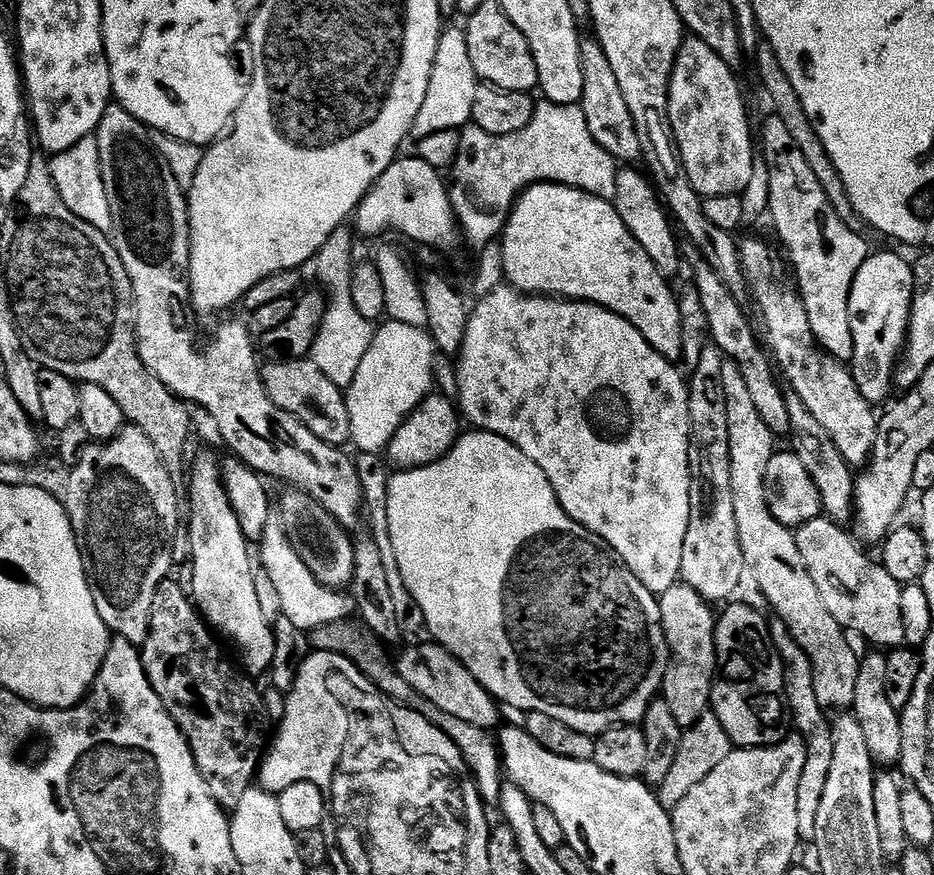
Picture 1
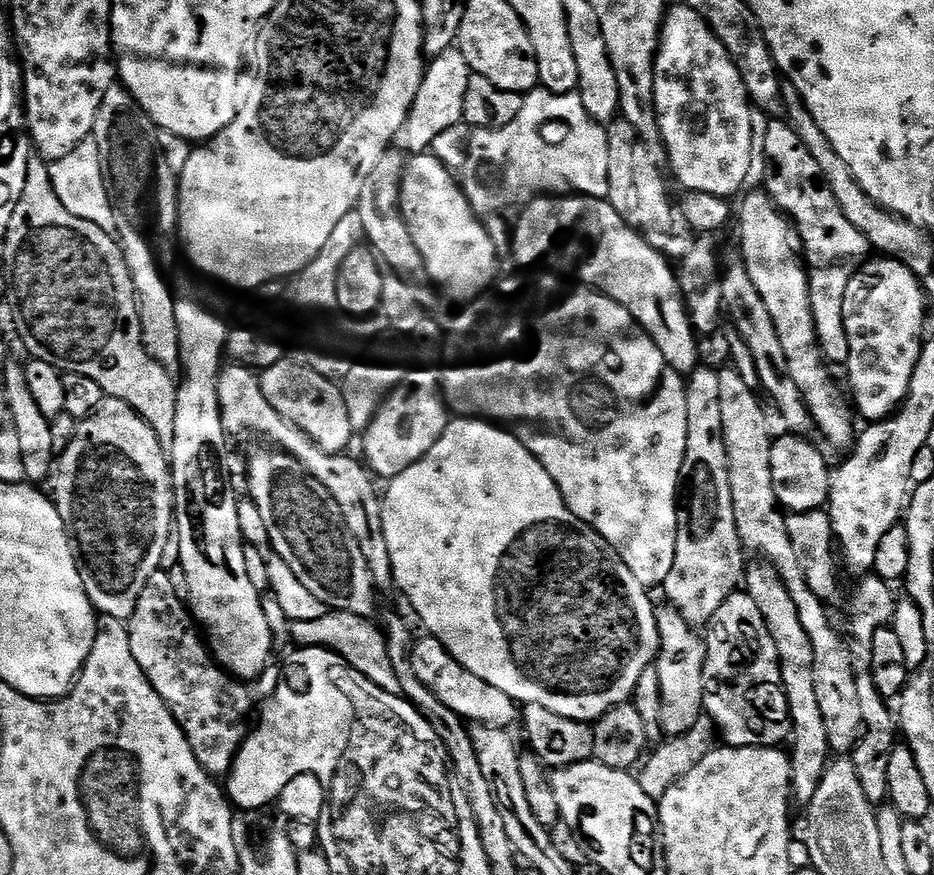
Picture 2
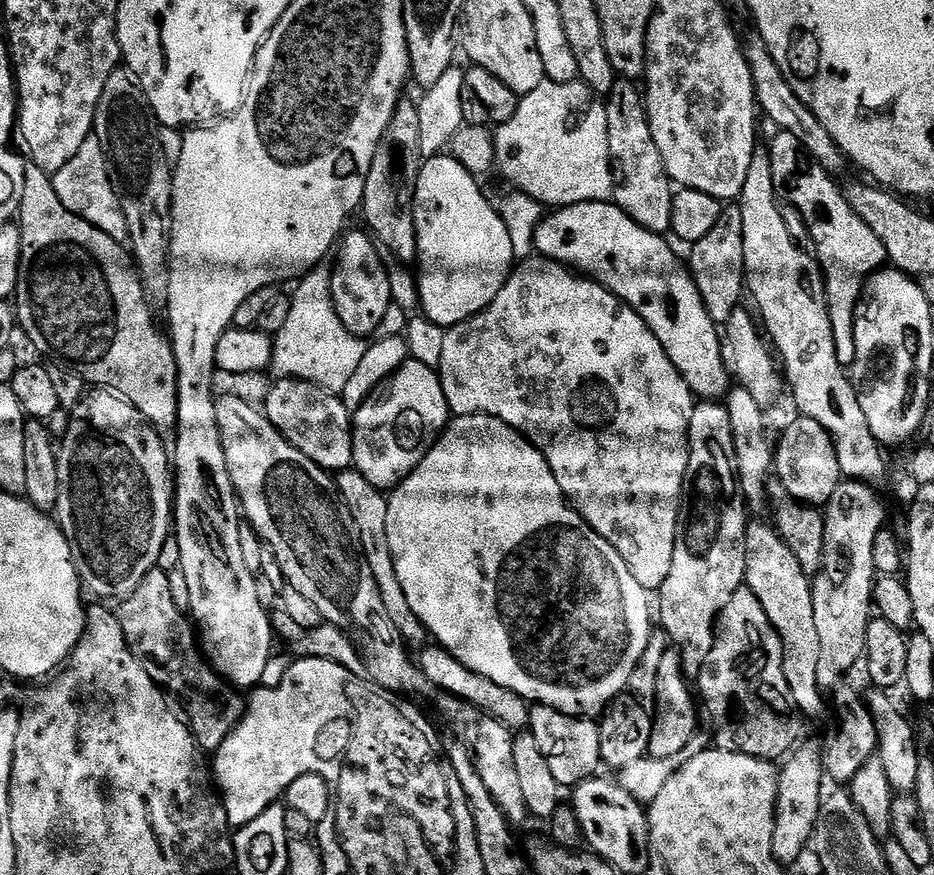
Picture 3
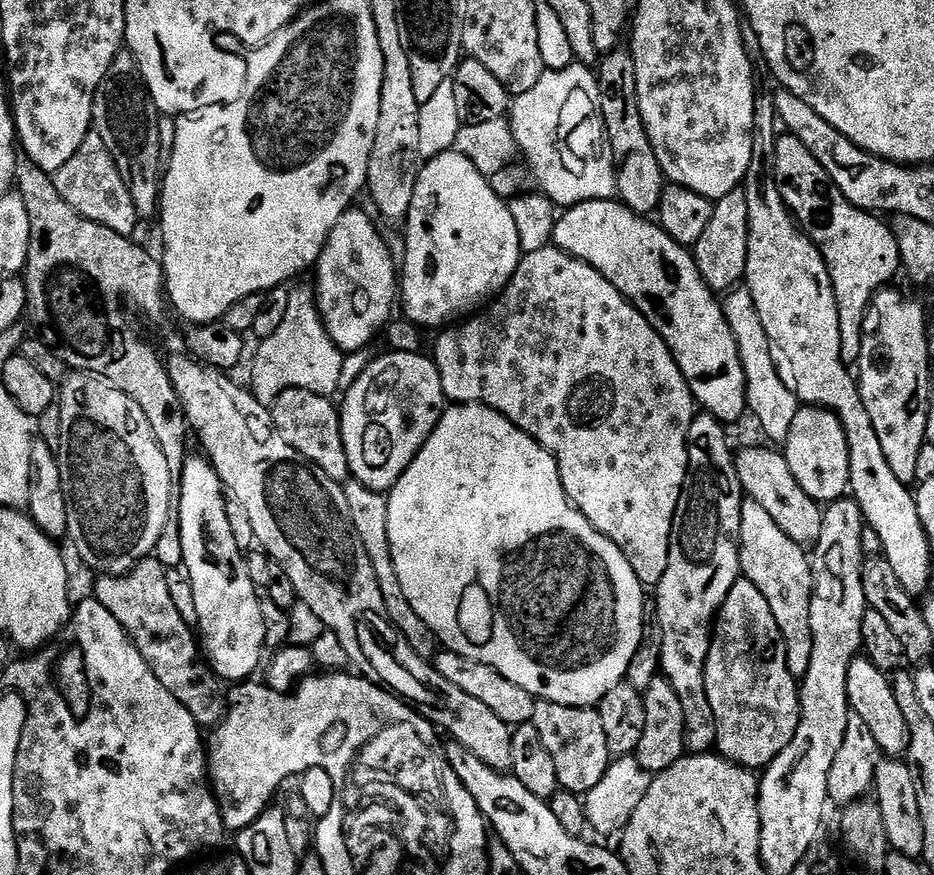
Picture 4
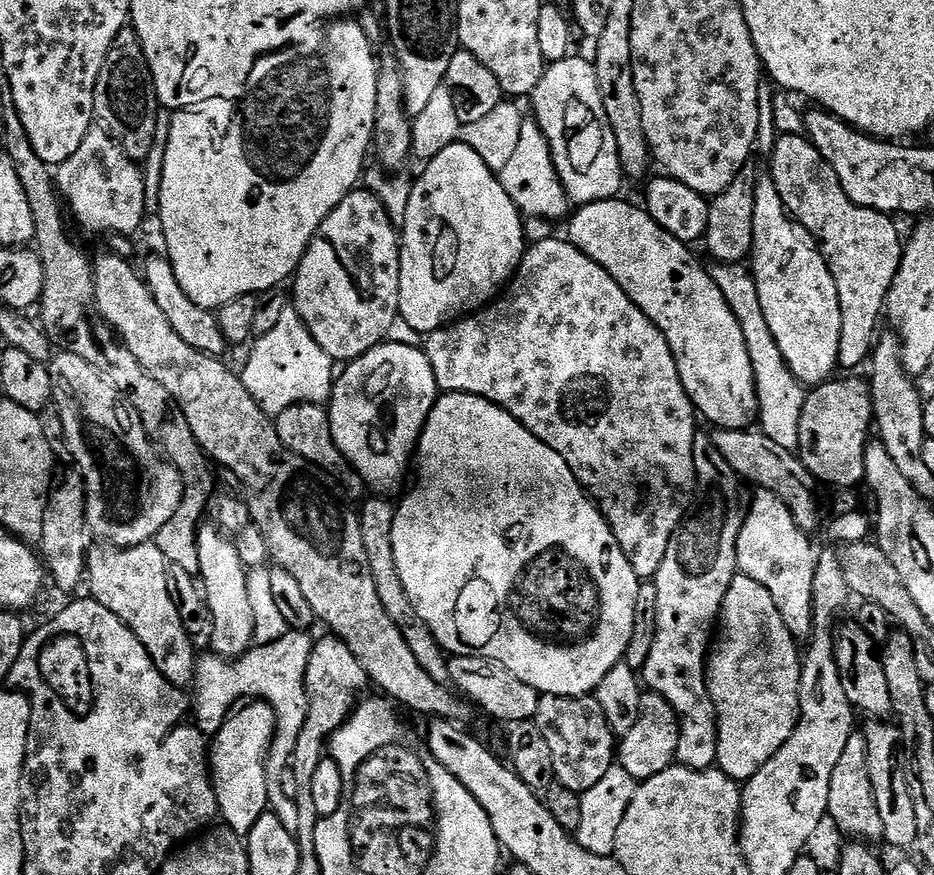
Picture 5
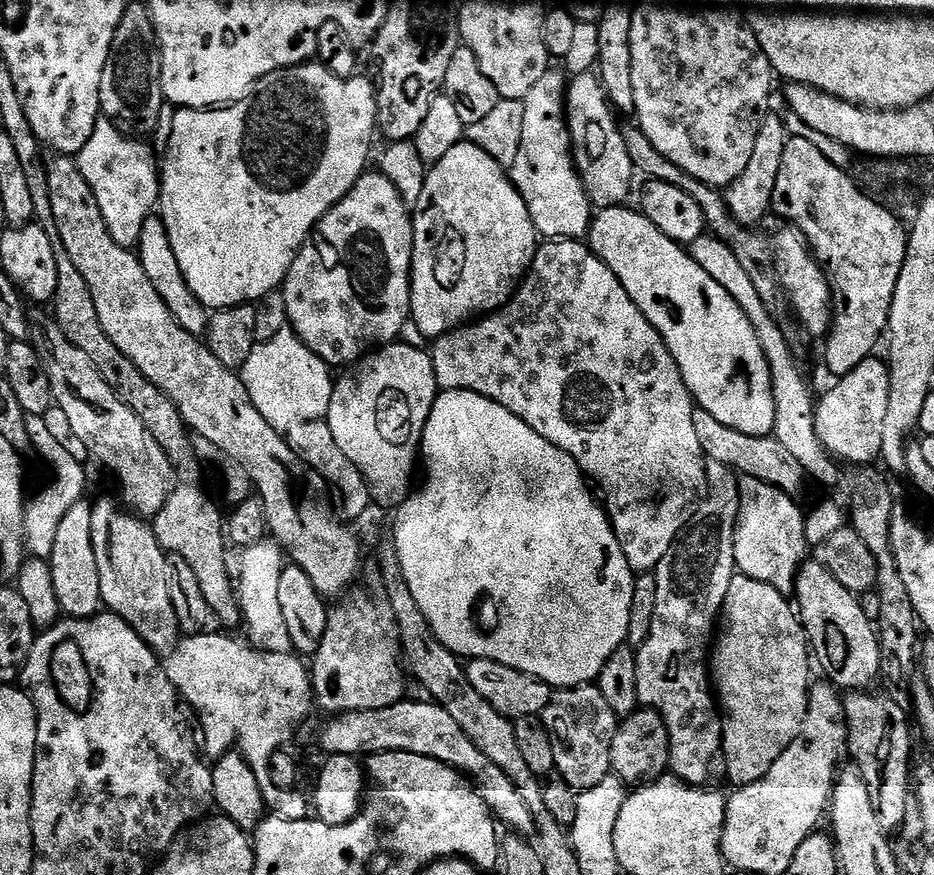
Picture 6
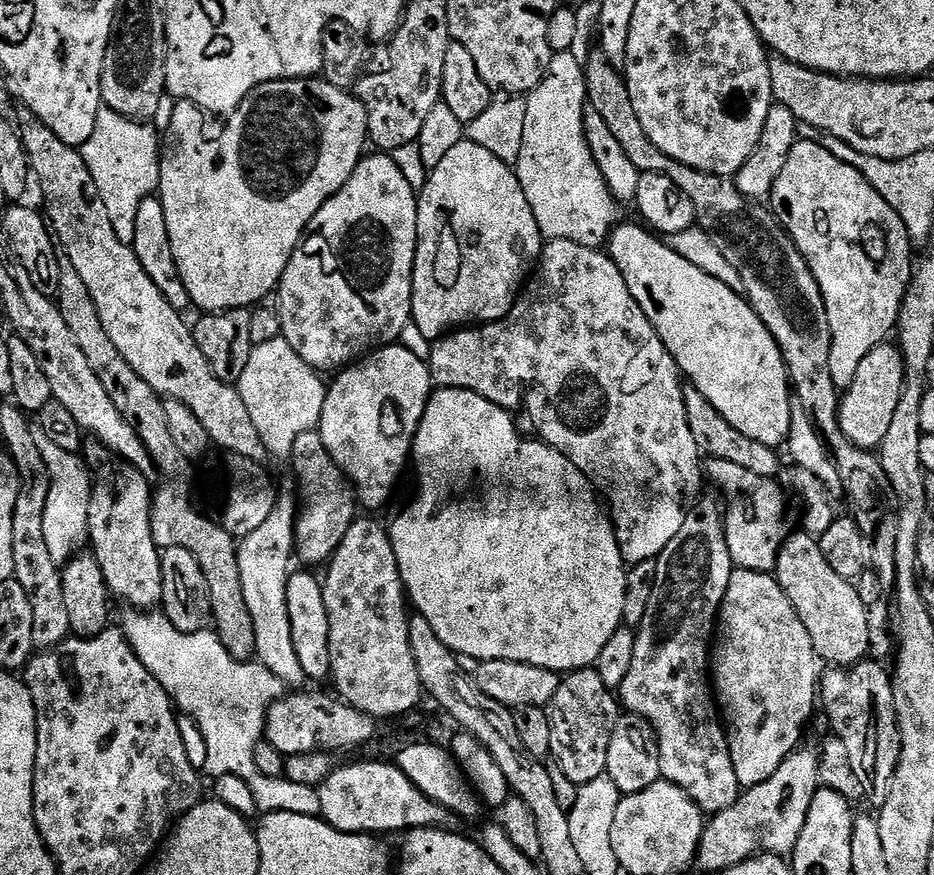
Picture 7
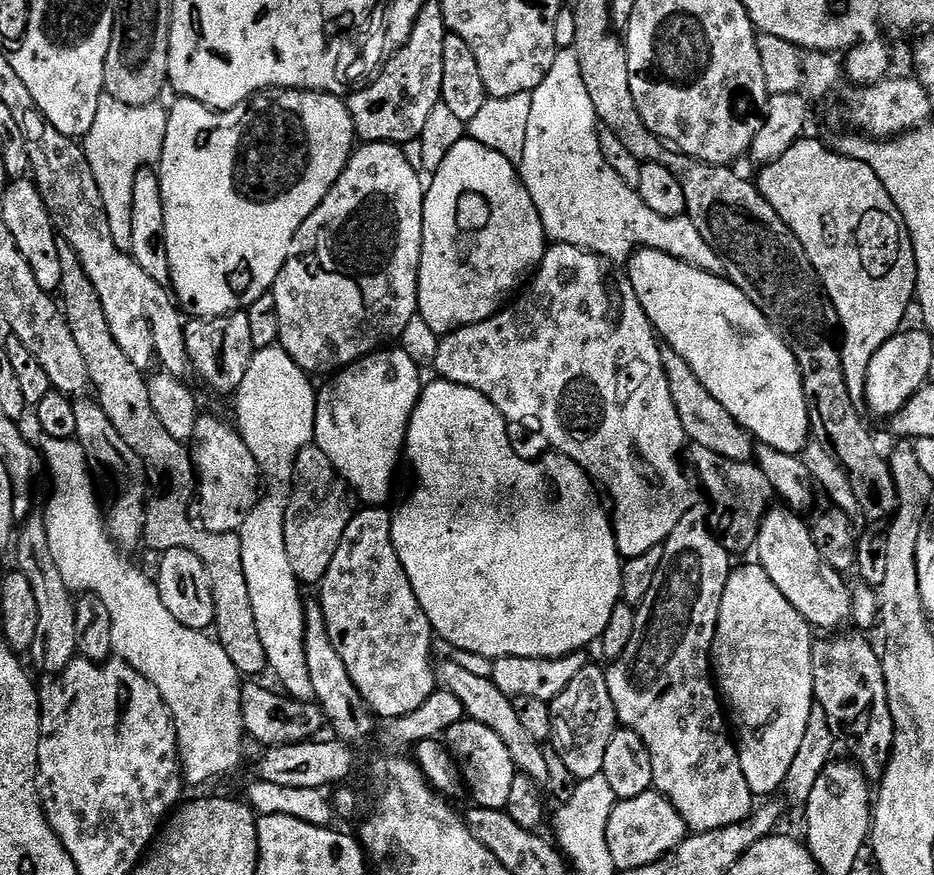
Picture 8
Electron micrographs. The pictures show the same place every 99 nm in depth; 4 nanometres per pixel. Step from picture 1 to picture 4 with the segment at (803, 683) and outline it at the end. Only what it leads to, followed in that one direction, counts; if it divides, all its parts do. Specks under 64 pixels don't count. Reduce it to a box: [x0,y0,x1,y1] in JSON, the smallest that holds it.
[740,499,814,678]

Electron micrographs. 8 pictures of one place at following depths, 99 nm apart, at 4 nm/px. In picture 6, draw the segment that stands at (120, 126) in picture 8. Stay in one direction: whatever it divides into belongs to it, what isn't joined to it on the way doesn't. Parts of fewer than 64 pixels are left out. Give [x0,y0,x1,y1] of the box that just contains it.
[78,118,162,250]

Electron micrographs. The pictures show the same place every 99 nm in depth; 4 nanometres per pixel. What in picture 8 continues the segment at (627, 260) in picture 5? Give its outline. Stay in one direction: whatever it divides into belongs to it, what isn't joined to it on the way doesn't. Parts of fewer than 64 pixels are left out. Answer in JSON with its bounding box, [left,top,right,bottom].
[626,248,810,456]

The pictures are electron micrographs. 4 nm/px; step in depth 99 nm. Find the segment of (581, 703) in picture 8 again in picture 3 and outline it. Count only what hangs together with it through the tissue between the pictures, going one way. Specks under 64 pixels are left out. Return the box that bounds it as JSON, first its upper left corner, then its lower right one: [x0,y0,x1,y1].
[528,705,602,786]

